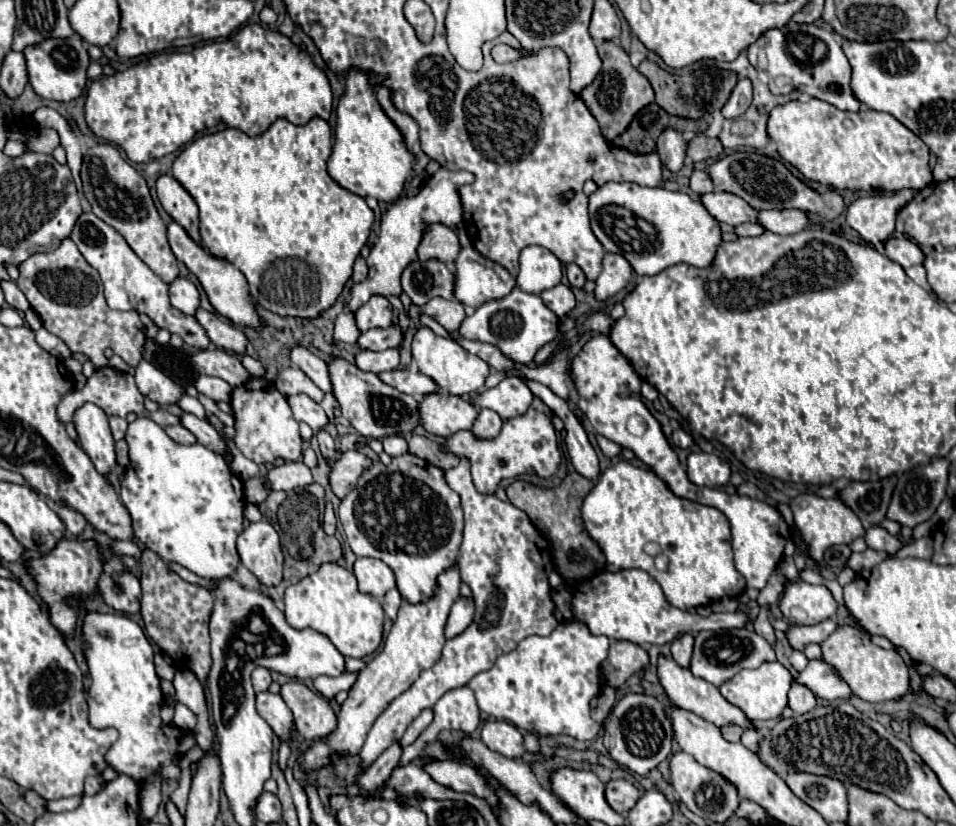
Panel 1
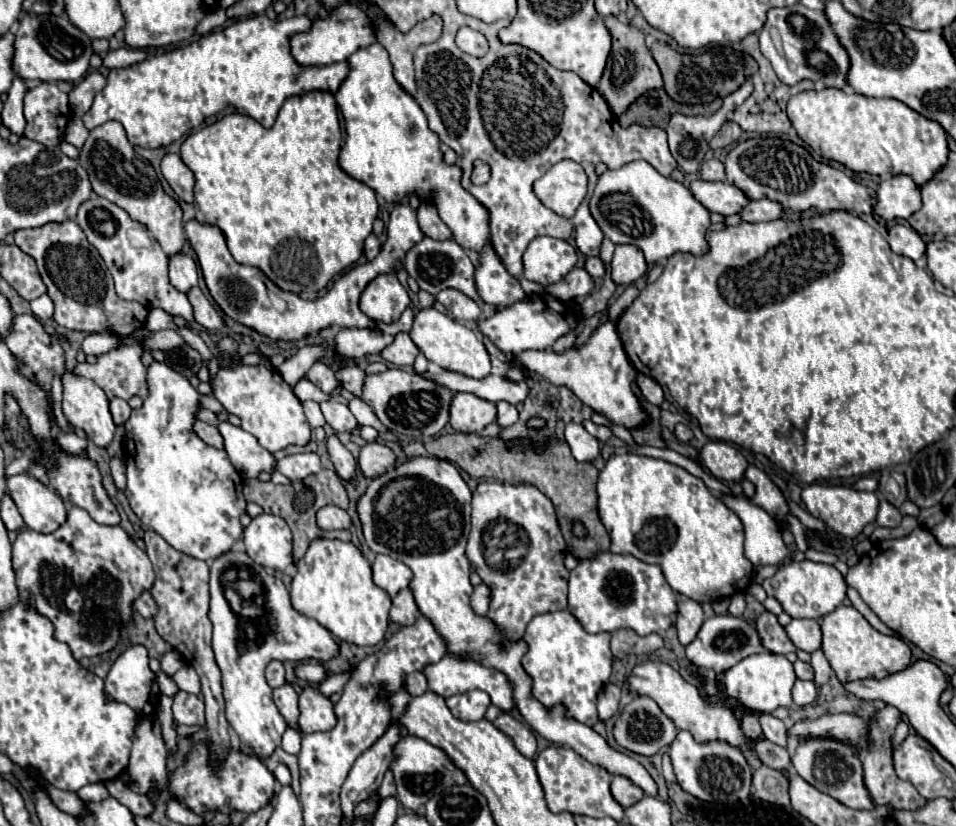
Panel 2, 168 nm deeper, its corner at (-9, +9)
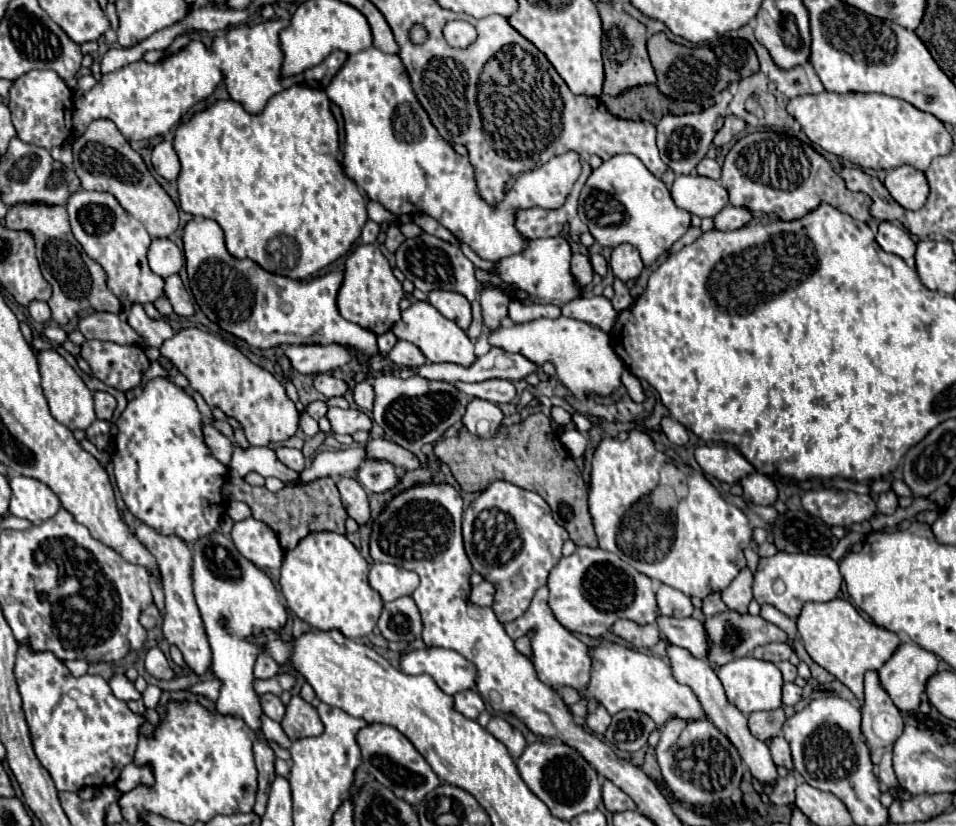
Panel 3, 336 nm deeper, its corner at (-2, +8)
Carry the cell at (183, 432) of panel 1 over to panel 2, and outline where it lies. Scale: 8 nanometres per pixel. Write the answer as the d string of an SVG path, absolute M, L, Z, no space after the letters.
M195 420L195 424L193 424L193 432L195 432L203 442L207 442L209 446L223 448L223 438L221 438L221 434L219 434L219 430L217 430L215 426Z

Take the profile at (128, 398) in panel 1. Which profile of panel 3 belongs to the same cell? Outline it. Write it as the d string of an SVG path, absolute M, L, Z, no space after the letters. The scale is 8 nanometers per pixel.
M86 341L82 359L88 361L92 375L106 385L128 391L140 385L150 361L140 345L116 345L112 341Z

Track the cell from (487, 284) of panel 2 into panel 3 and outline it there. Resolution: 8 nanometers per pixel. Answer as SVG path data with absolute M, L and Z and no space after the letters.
M492 287L492 289L482 289L480 293L480 305L482 305L482 317L484 317L484 325L492 331L498 329L502 319L508 317L508 295L504 295L500 289Z

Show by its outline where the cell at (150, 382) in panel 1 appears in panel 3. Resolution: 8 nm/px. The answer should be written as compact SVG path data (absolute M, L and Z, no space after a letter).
M164 377L148 381L142 395L126 405L116 421L116 429L116 453L112 457L114 477L122 499L134 517L164 535L178 535L186 543L194 543L220 527L220 519L226 513L226 503L220 493L228 477L228 467L222 465L206 447L200 411L184 389Z

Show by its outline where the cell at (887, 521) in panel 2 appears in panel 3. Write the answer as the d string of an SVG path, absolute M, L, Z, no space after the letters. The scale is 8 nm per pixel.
M886 491L878 495L878 511L884 515L892 515L898 507L898 497L894 491Z

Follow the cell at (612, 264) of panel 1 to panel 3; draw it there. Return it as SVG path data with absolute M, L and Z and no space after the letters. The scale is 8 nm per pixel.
M622 243L622 245L614 247L612 257L610 257L610 267L612 267L614 275L616 275L620 281L634 279L634 277L638 277L638 275L642 273L642 269L644 269L638 249L632 247L632 245L628 245L628 243Z

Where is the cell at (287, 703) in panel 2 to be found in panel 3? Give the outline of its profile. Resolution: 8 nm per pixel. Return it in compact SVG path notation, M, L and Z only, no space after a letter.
M264 693L264 695L260 695L260 705L262 705L262 711L264 711L270 719L282 721L286 709L284 709L280 697L276 697L276 695L272 695L272 693Z

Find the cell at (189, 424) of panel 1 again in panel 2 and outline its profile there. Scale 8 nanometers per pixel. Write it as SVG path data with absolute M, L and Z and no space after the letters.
M219 422L217 430L225 440L225 452L229 454L229 460L243 478L257 478L263 470L273 472L275 458L255 440L255 436L229 422Z

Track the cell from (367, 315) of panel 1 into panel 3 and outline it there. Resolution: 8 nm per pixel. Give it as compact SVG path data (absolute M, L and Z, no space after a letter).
M360 245L346 259L344 281L340 285L340 293L336 295L336 307L340 315L376 335L382 335L392 329L392 325L400 319L400 299L404 297L402 283L392 275L388 259L376 245Z

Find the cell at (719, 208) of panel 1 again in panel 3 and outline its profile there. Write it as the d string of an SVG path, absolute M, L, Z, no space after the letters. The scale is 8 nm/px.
M696 173L678 175L670 187L670 195L676 207L698 217L714 217L728 205L728 191L718 181Z

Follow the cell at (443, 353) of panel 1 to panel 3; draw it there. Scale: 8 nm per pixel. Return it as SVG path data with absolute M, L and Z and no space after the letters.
M414 301L406 311L402 311L402 319L392 327L392 331L398 339L414 343L432 363L456 363L470 367L476 359L474 345L468 335L454 321L448 321L432 305L428 305L428 301Z

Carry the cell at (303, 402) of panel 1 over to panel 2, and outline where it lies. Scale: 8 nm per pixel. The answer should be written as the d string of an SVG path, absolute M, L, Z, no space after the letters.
M337 400L321 402L321 412L323 412L327 424L335 432L351 432L353 428L359 426L357 420L355 420L355 416L351 414L351 410L343 402L337 402Z

